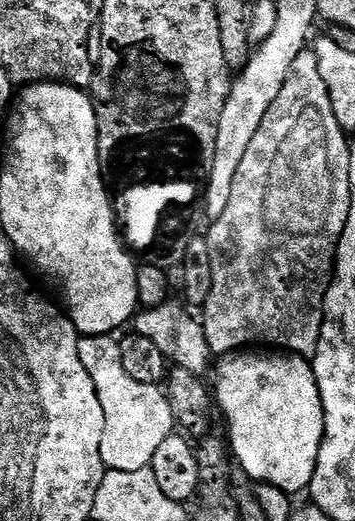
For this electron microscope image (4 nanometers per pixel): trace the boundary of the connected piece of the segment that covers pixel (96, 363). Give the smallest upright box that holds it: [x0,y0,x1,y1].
[79,336,173,472]

